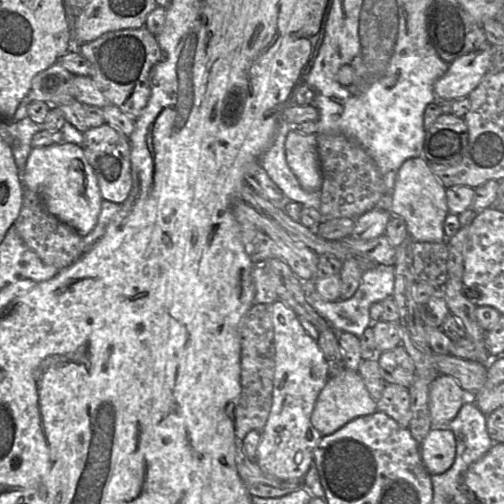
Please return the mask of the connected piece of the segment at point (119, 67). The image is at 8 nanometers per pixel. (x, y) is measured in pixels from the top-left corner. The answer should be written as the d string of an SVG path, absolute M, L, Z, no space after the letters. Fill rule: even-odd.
M144 26L138 29L110 31L91 42L80 44L77 50L89 61L89 77L109 103L136 120L150 97L150 72L161 59L156 36Z

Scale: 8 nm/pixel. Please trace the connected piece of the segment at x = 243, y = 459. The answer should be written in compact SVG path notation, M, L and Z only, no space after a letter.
M236 439L235 463L238 474L251 496L278 498L305 489L302 481L284 481L266 474L255 460L250 460L241 440Z

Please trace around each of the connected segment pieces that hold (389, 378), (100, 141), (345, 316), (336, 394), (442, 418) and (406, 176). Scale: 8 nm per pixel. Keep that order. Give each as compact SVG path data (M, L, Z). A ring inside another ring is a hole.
M401 344L379 353L376 359L386 383L410 388L416 377L416 369L413 360Z
M104 123L96 128L88 128L83 133L81 146L97 177L103 200L122 204L128 198L132 188L129 138L120 130Z
M378 264L367 268L355 294L347 300L328 302L315 291L315 280L302 281L307 302L324 318L337 332L348 332L360 338L364 331L371 327L370 307L373 303L382 302L393 296L395 286L394 266Z
M345 369L340 374L329 377L320 392L311 415L311 423L322 436L331 435L350 421L373 414L377 411L377 402L369 394L360 374Z
M438 375L429 388L429 412L433 427L447 427L466 400L467 394L453 377Z
M423 157L410 158L400 167L391 198L391 213L404 220L414 241L440 243L447 240L444 220L450 212L446 203L446 188L431 172Z

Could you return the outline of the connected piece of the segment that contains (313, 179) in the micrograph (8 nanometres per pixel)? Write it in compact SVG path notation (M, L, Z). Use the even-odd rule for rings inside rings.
M291 130L285 141L286 161L306 191L320 191L323 176L319 161L316 134Z

